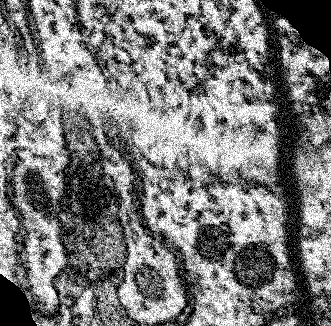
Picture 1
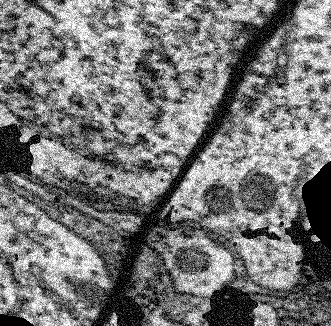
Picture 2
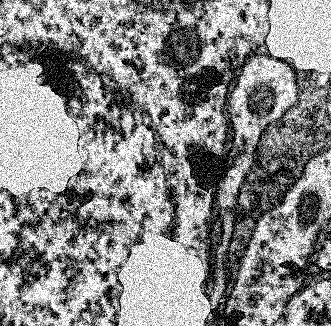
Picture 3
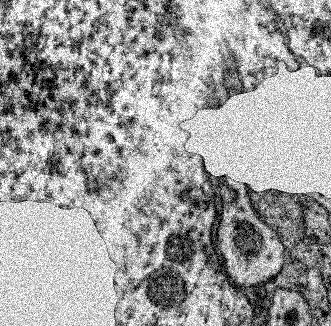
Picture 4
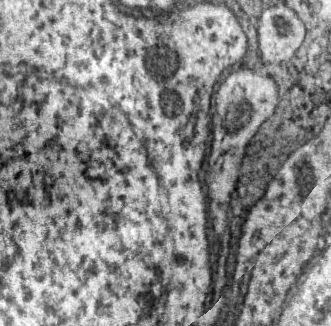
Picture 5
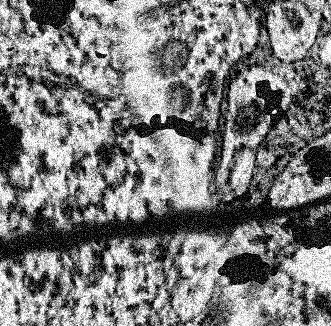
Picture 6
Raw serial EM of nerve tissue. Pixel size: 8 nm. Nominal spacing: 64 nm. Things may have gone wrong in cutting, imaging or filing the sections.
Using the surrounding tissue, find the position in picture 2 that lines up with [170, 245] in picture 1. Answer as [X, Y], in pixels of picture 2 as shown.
[190, 225]

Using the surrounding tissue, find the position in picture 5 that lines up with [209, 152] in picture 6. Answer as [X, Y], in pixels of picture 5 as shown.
[198, 149]

